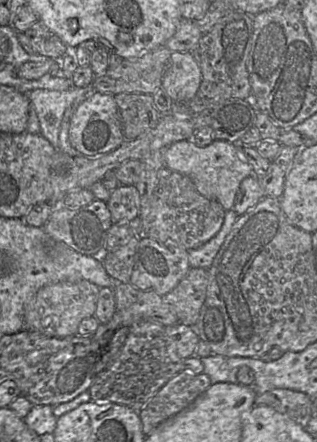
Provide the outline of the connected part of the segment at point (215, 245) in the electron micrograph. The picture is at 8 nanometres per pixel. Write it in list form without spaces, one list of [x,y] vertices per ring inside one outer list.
[[[233,209],[227,210],[218,233],[202,246],[187,250],[190,268],[210,268],[237,218],[238,215]]]

